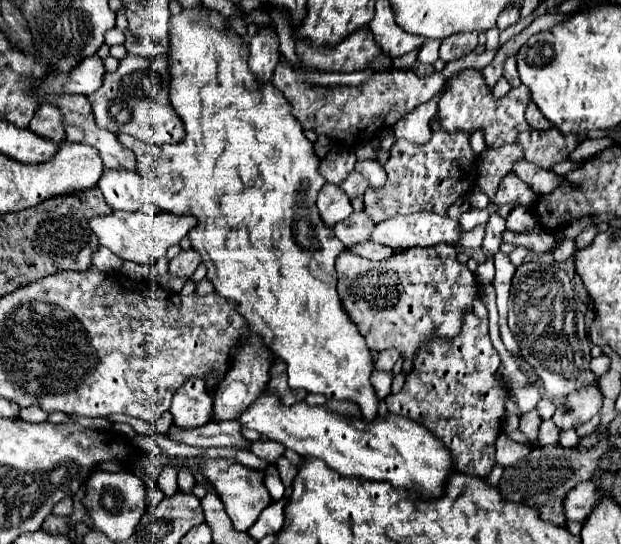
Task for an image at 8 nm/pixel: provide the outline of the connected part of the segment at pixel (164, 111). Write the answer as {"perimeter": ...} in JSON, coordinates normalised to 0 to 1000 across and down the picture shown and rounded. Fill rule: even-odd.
{"perimeter":[[[206,99],[193,110],[187,132],[174,132],[167,154],[142,176],[148,191],[148,210],[155,228],[184,243],[184,246],[209,246],[235,265],[277,265],[296,254],[296,228],[274,195],[271,184],[271,129],[267,129],[267,103],[248,110],[213,103]],[[251,121],[251,125],[248,125]]]}

